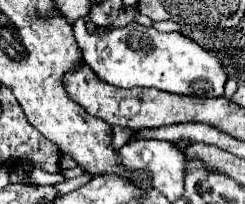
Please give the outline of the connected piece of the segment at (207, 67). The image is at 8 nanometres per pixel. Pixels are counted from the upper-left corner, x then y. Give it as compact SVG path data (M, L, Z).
M80 19L80 25L72 27L76 43L82 47L84 61L102 81L114 87L154 87L194 97L218 97L224 91L228 75L218 57L210 55L198 43L180 33L160 33L154 27L134 23L122 29L112 29L110 33L92 35L88 33L84 19Z

